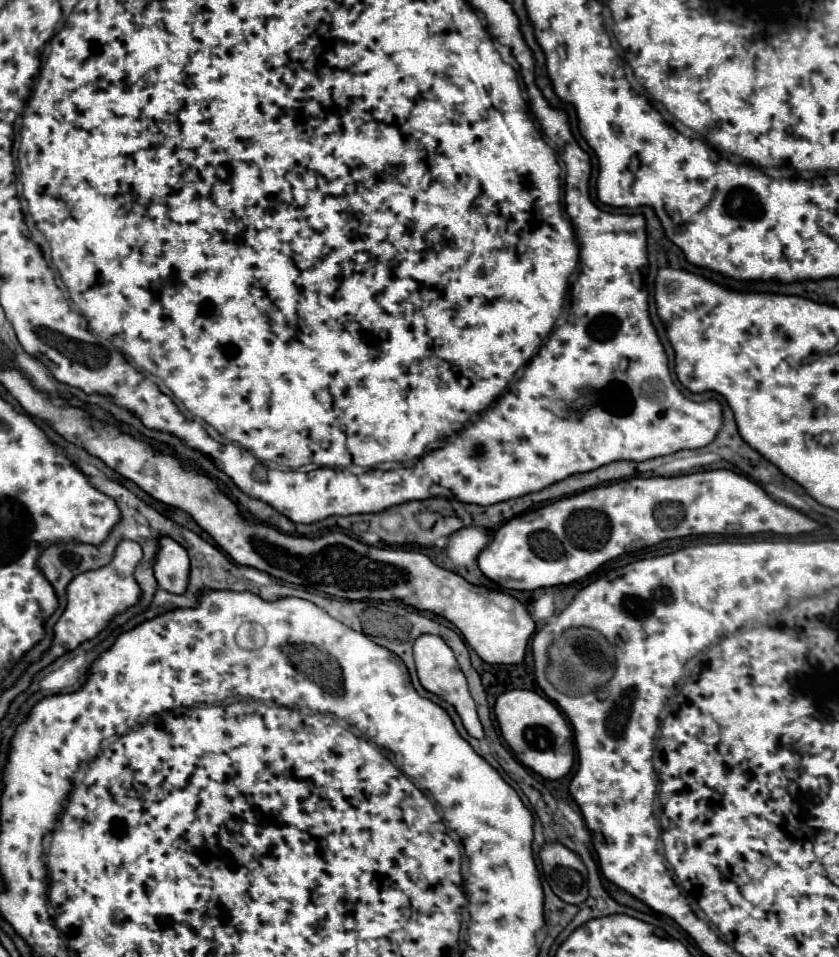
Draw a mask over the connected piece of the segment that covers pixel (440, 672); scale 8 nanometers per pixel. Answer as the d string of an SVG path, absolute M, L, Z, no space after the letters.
M425 634L425 636L419 636L413 644L413 658L415 658L415 666L417 666L417 676L419 676L419 682L423 684L425 690L437 694L439 698L443 698L445 702L453 704L457 714L461 716L463 720L463 726L465 730L473 736L473 738L483 738L483 726L479 722L479 716L477 716L477 710L475 710L475 702L469 694L469 688L467 688L467 680L453 656L453 650L445 644L445 640L441 640L441 636L433 636L433 634Z

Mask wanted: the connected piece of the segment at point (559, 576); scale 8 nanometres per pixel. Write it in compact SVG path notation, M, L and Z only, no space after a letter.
M731 470L650 478L637 475L511 518L479 554L479 568L505 590L537 590L577 582L601 564L633 552L637 542L645 548L663 540L701 534L747 536L773 532L797 536L813 530L819 530L813 518L775 502L757 482Z

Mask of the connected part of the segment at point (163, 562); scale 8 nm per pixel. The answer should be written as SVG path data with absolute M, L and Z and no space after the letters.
M163 536L159 544L161 552L157 552L157 564L153 566L157 584L167 592L181 594L187 588L189 556L185 548L181 548L175 540L169 540L167 536Z

